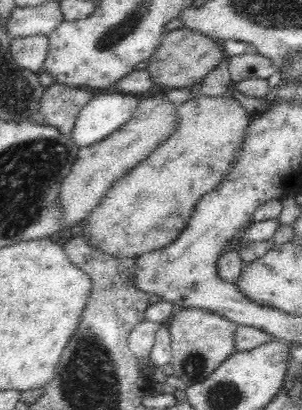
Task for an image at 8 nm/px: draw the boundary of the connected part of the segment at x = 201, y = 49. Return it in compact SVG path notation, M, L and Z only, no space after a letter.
M181 28L171 30L163 35L159 46L146 60L146 71L150 74L154 84L169 86L179 89L187 89L201 83L206 74L220 63L221 59L227 60L223 49L218 43L219 39L201 34L198 30Z

